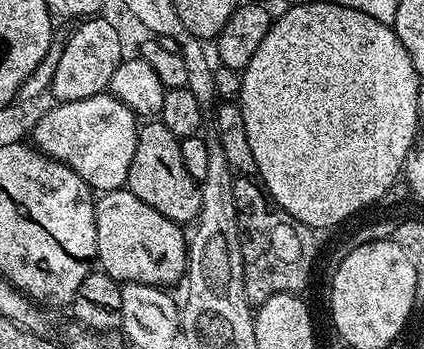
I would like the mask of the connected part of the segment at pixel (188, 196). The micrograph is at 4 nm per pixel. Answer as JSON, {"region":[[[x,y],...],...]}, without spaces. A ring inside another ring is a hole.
{"region":[[[159,118],[149,119],[139,125],[126,187],[138,198],[149,202],[168,200],[168,217],[181,226],[191,225],[200,213],[200,185],[197,180],[190,178],[190,170],[186,170],[186,162],[182,162],[180,140],[166,130]]]}

